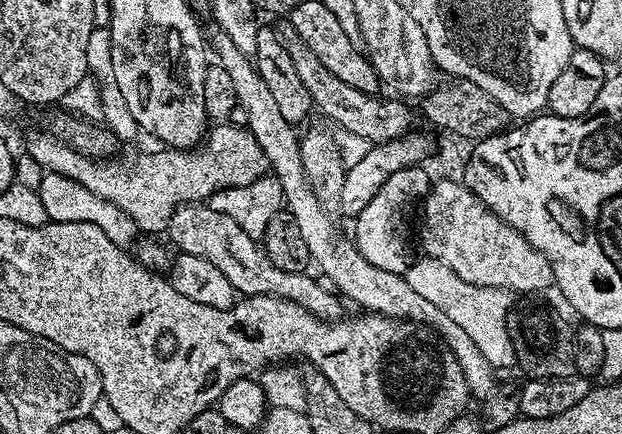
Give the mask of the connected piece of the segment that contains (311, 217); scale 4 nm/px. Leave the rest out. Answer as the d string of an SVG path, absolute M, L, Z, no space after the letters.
M217 31L214 34L213 41L211 37L211 49L212 52L213 49L217 52L216 64L221 65L223 71L227 71L227 76L231 78L231 83L235 83L237 103L243 107L243 111L247 111L247 128L265 152L272 176L276 177L283 187L285 209L291 215L295 215L295 223L299 223L299 231L303 234L303 240L307 242L307 251L312 264L318 265L325 272L324 280L342 298L350 297L355 304L362 305L362 310L378 313L384 317L394 317L400 321L414 321L416 325L425 325L432 329L438 337L445 340L455 359L459 359L459 367L463 367L463 379L467 379L470 398L477 403L486 401L497 388L499 378L493 365L487 363L483 351L479 351L479 346L468 336L467 331L459 326L459 323L447 319L447 315L443 315L443 311L439 311L435 303L429 302L424 295L418 295L411 288L411 283L407 283L404 275L383 271L379 267L374 267L372 263L367 263L367 259L363 259L356 244L350 238L348 241L333 226L333 221L329 218L332 217L330 212L315 199L315 191L311 191L311 183L303 171L301 137L297 133L298 130L291 123L287 123L287 119L283 119L267 83L263 83L263 75L259 75L252 56L239 51L225 33Z

